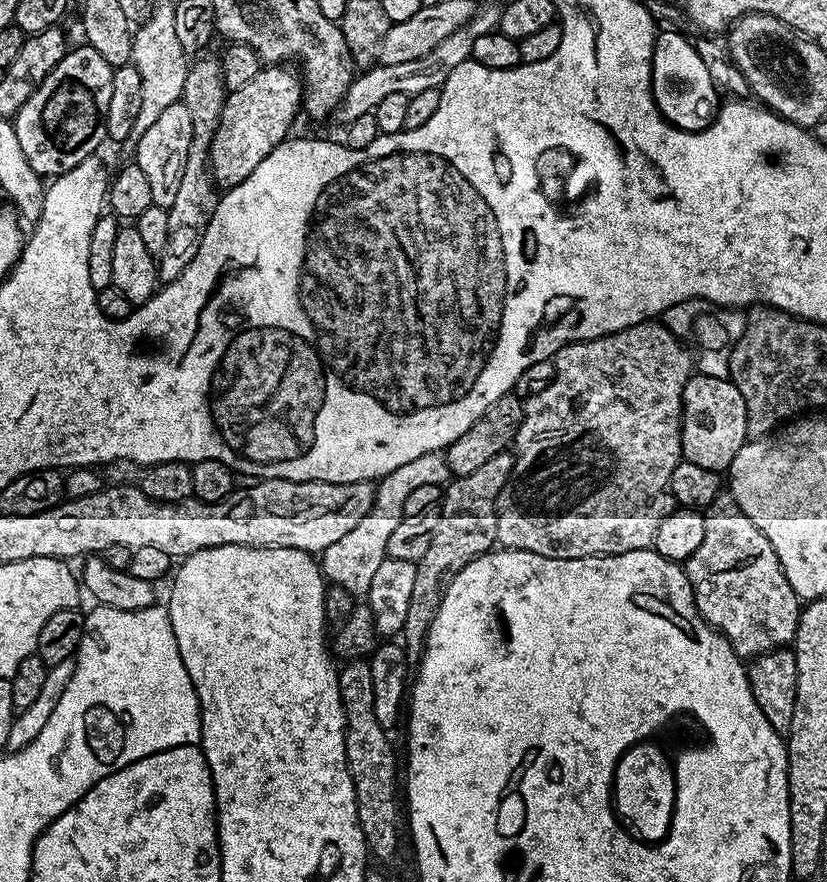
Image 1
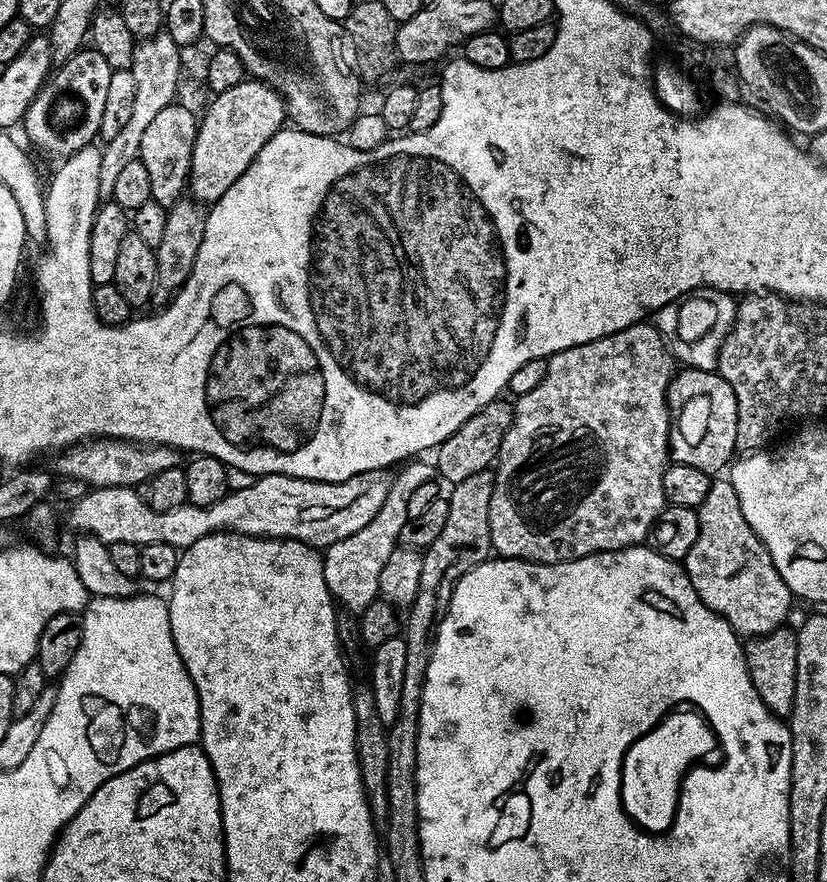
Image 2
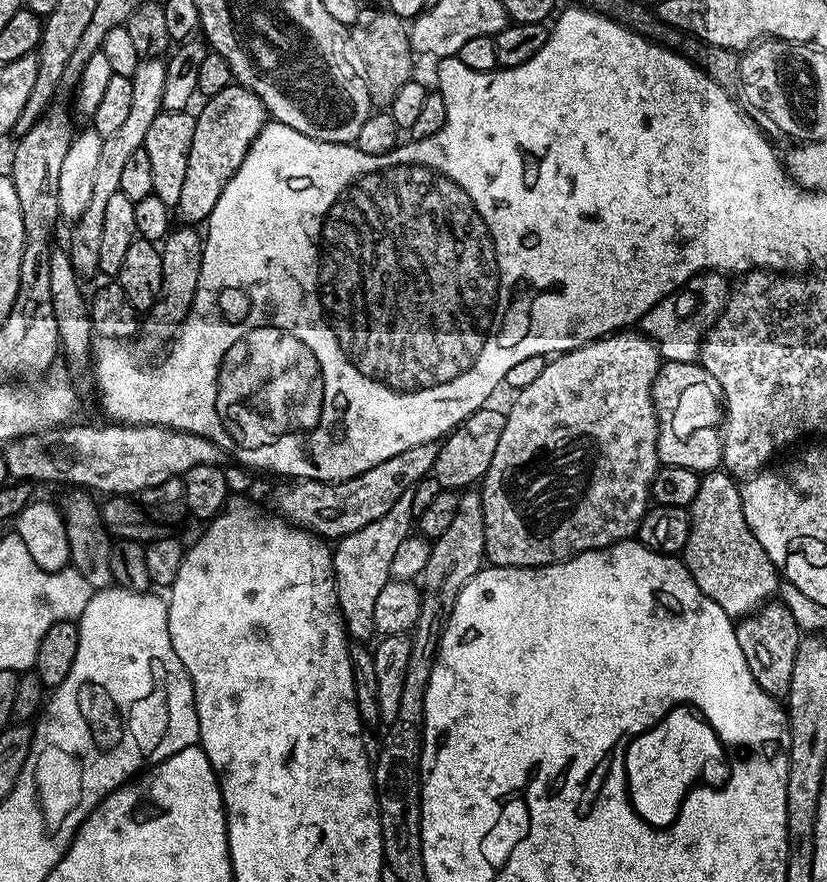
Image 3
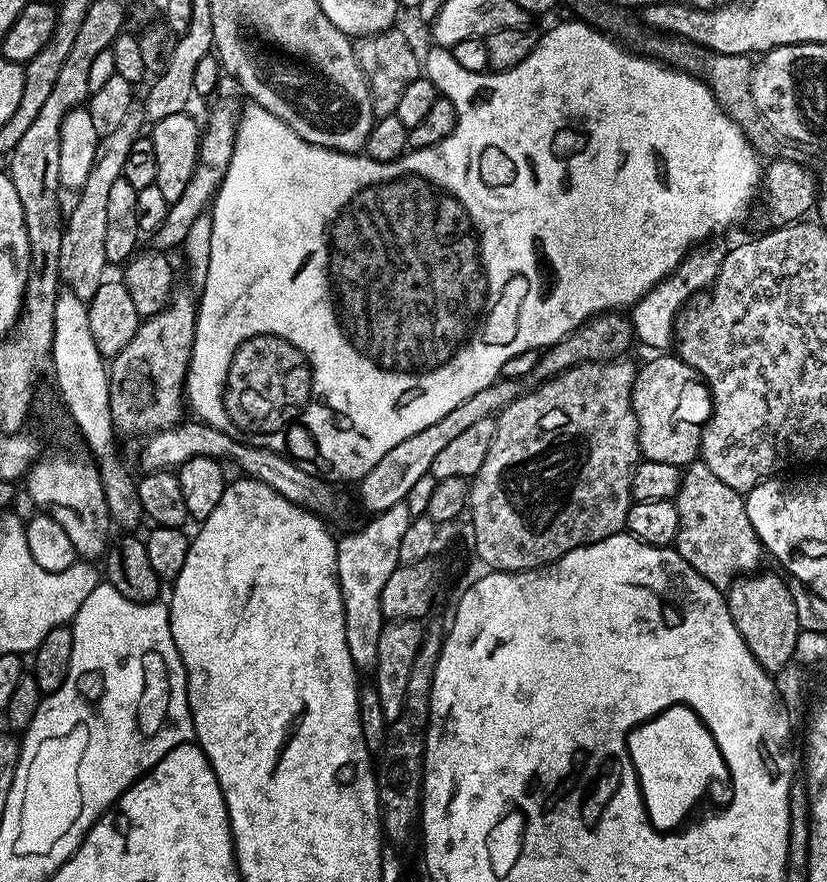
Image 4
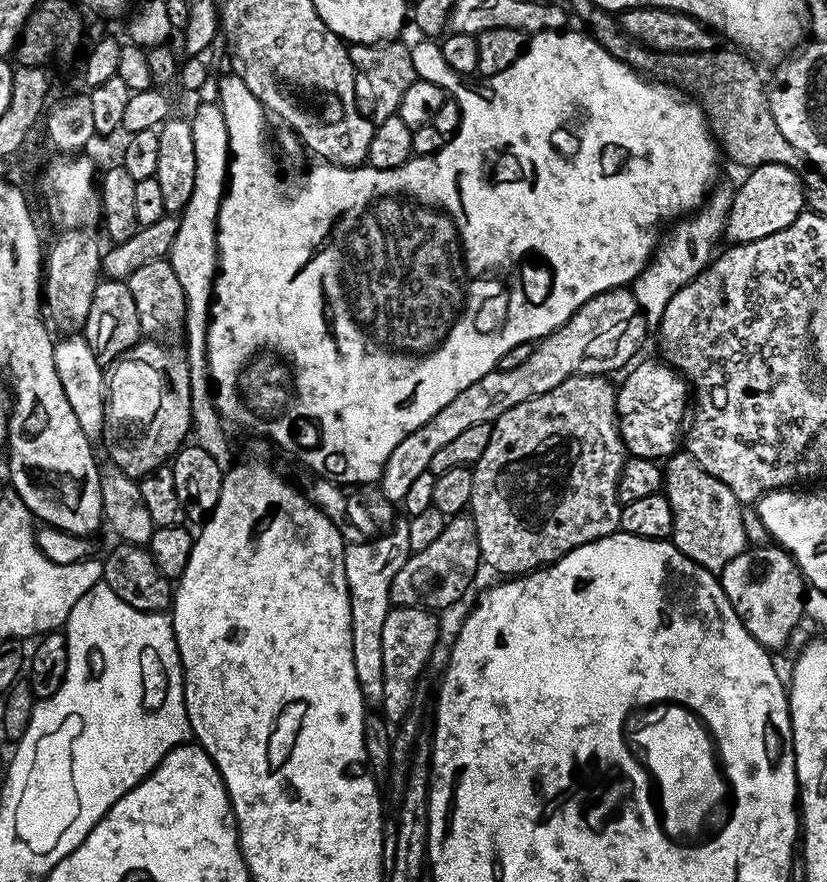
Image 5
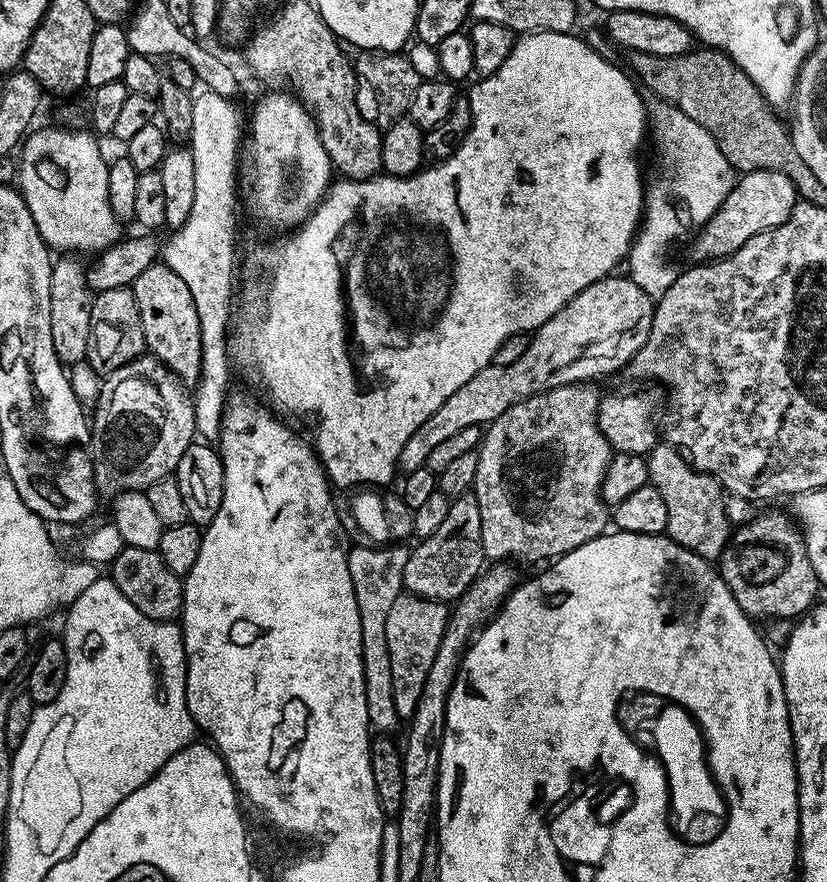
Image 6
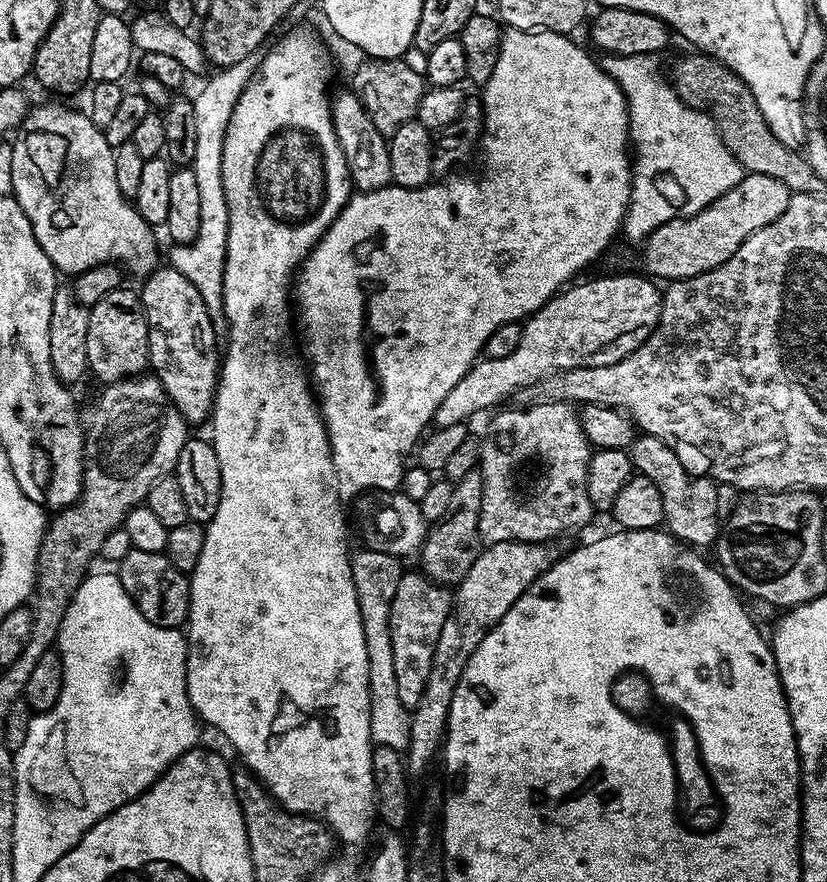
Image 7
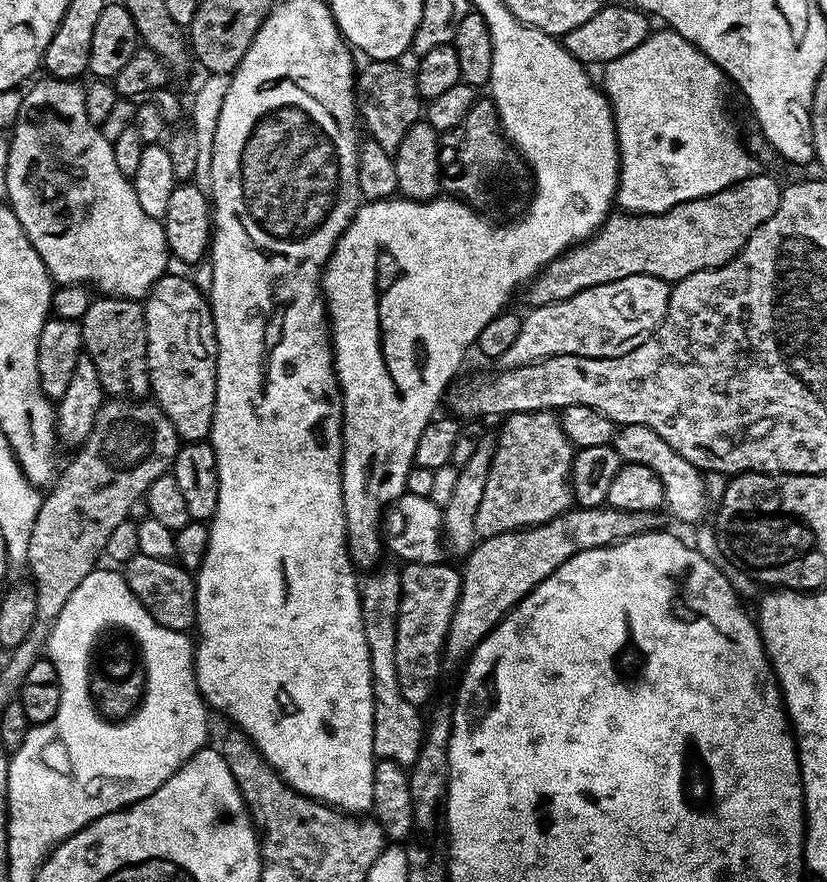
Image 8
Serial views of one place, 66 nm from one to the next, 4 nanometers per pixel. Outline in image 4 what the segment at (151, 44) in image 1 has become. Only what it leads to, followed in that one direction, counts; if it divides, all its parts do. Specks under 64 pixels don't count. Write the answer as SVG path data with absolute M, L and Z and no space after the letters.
M133 110L126 114L122 126L110 134L100 137L100 145L94 158L94 166L90 166L90 178L86 178L84 187L79 189L76 205L72 213L67 213L64 220L64 233L62 234L62 250L58 254L60 278L66 287L73 291L78 298L85 302L94 298L98 286L104 283L106 273L104 268L109 267L106 258L106 206L108 205L109 189L113 183L123 177L126 166L126 154L130 154L130 146L141 139L140 127L145 127L146 121L143 111Z

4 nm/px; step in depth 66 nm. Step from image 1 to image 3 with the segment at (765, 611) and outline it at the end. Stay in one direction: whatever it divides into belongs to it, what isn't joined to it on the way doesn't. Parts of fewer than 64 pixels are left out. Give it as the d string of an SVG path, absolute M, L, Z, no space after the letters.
M713 470L701 475L698 494L694 494L694 502L690 506L692 533L682 553L684 564L690 570L694 582L698 582L702 592L713 598L733 618L751 615L769 601L776 590L776 580L778 581L776 568L746 522L740 489L741 485L727 471Z

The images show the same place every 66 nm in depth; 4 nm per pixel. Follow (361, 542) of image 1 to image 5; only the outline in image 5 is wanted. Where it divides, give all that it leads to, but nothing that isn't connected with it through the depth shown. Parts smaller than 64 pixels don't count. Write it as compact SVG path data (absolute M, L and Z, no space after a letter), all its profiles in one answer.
M397 519L387 534L380 534L376 541L364 545L349 544L344 549L346 562L346 582L350 594L350 620L352 641L354 642L354 674L358 674L358 686L369 705L379 706L382 694L382 625L386 622L388 609L393 607L390 598L390 584L394 574L412 552L408 537L408 520Z

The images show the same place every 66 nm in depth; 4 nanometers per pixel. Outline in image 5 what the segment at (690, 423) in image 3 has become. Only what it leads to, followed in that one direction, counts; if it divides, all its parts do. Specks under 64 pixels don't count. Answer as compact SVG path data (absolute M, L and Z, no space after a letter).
M656 360L642 361L624 381L619 381L616 390L616 420L620 423L620 437L628 456L660 462L675 454L681 447L686 417L690 412L690 385L675 368Z

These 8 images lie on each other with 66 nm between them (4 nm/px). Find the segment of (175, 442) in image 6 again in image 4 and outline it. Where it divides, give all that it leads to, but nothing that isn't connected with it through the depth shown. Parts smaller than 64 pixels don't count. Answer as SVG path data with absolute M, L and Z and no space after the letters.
M173 287L172 296L158 314L140 321L140 329L130 338L130 342L117 356L110 360L109 398L113 414L113 426L121 437L140 436L147 438L153 433L166 431L173 425L181 423L183 412L186 412L186 381L188 363L192 357L194 330L196 329L196 309L198 296L191 287Z

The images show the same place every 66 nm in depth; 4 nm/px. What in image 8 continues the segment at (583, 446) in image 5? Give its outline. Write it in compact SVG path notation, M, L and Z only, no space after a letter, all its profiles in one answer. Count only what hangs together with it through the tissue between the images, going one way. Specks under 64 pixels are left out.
M555 411L550 412L515 412L513 416L503 417L502 424L505 428L501 430L500 436L495 437L496 449L494 458L490 462L490 478L486 478L486 491L482 493L482 503L478 506L478 518L474 518L477 537L485 538L498 534L506 534L510 531L533 528L538 524L548 523L551 519L558 518L563 512L571 509L574 504L574 493L572 490L572 457L574 455L574 445L568 440L568 436L562 430L559 415Z

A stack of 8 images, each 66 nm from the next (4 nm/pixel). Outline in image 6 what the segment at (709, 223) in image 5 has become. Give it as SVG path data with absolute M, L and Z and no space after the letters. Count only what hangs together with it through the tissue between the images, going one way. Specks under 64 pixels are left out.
M660 102L657 105L650 112L650 140L656 143L664 161L656 177L647 181L640 227L636 229L636 238L626 257L628 279L642 286L642 290L653 298L666 294L666 290L674 286L678 275L678 268L672 265L671 258L664 251L679 236L703 228L704 223L722 206L726 194L730 194L738 179L736 169L726 162L722 150L718 150L718 142L714 142L702 125L670 103Z

